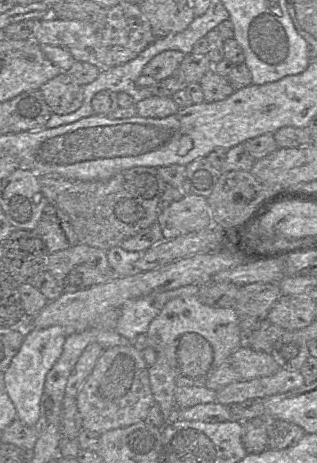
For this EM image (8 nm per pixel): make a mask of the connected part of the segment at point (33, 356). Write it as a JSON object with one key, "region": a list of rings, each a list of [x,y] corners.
{"region":[[[58,325],[43,329],[30,327],[19,352],[2,374],[7,394],[17,411],[17,419],[27,426],[38,427],[46,375],[61,356],[66,336],[65,330]]]}

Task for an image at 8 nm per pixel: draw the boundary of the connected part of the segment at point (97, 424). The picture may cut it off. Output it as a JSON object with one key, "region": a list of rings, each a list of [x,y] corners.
{"region":[[[132,344],[104,349],[76,396],[82,427],[103,434],[145,421],[151,406],[156,403],[148,368],[139,346]]]}

